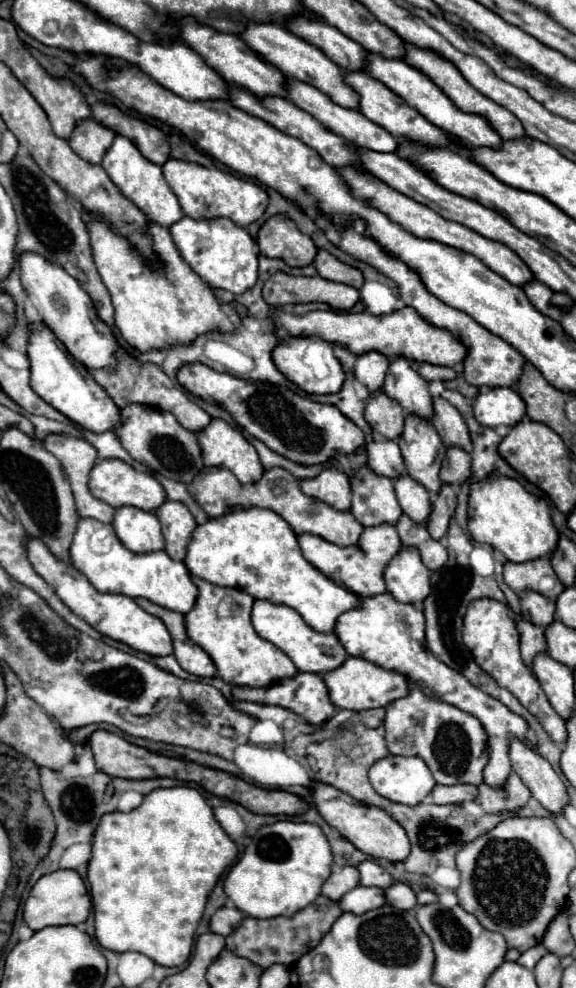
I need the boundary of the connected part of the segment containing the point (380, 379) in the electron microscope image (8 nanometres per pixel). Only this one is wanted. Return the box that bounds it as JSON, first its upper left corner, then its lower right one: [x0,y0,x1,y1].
[354,353,388,393]

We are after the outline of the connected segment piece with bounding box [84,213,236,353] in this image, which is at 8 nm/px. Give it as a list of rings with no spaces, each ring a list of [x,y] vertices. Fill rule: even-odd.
[[[84,213],[84,221],[90,231],[90,243],[98,273],[112,295],[116,309],[116,327],[130,347],[140,353],[164,351],[170,347],[192,345],[200,335],[206,333],[236,331],[236,325],[222,313],[210,287],[182,259],[168,229],[150,223],[148,231],[154,239],[154,249],[166,263],[162,271],[152,271],[140,253],[130,249],[130,245],[114,231],[110,231],[104,221],[98,221],[90,213]]]

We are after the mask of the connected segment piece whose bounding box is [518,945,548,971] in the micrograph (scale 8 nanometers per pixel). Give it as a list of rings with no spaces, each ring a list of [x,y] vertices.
[[[536,945],[536,947],[530,947],[528,951],[524,951],[524,953],[520,955],[518,963],[520,963],[520,965],[524,965],[526,969],[530,969],[530,971],[532,971],[532,969],[536,967],[536,963],[538,963],[538,961],[540,961],[540,959],[542,959],[542,957],[544,957],[546,953],[548,953],[548,951],[546,951],[546,949],[542,947],[542,945]]]

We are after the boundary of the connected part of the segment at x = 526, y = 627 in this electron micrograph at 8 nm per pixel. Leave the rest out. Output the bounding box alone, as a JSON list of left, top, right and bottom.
[518,621,546,669]

